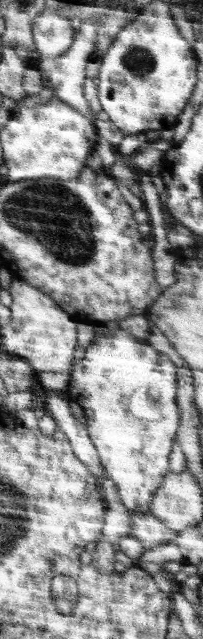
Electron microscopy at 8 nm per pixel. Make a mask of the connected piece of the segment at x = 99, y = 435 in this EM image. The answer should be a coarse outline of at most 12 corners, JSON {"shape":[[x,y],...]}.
{"shape":[[97,329],[68,399],[121,503],[151,513],[179,427],[175,364]]}

